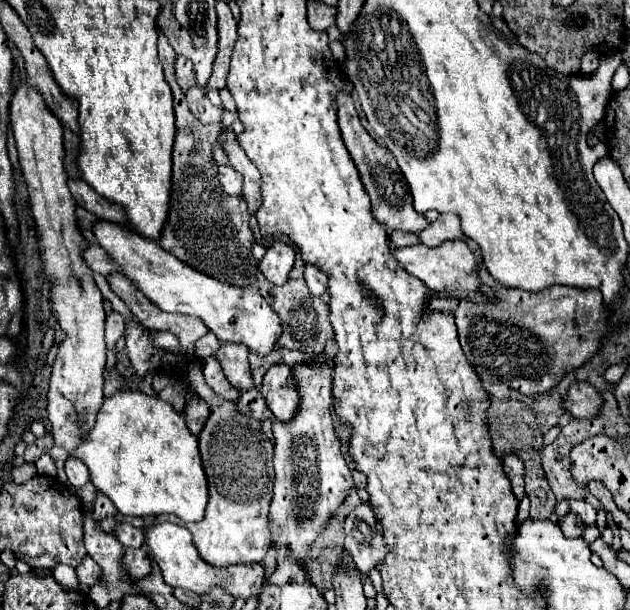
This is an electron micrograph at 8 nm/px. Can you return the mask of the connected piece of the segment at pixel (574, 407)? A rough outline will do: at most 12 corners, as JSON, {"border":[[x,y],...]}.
{"border":[[589,382],[569,388],[565,408],[573,418],[595,418],[603,396]]}

